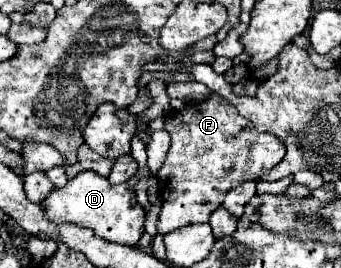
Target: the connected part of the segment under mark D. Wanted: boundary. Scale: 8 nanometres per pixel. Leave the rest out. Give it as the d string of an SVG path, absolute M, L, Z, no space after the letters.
M81 172L63 188L55 188L43 200L43 208L47 218L51 218L55 224L71 222L83 228L91 228L99 238L123 246L135 246L145 232L145 210L137 202L135 192L129 188L129 184L111 184L107 178L95 172Z

